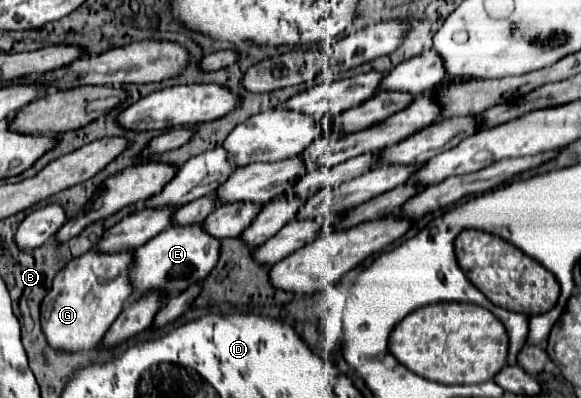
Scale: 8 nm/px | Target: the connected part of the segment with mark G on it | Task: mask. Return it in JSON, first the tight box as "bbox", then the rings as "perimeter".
{"bbox":[41,251,131,353],"perimeter":[[[87,251],[85,255],[69,261],[57,273],[53,287],[41,303],[41,327],[47,343],[51,343],[57,351],[67,353],[93,349],[103,339],[131,295],[131,285],[127,281],[129,265],[131,251],[115,255]]]}

